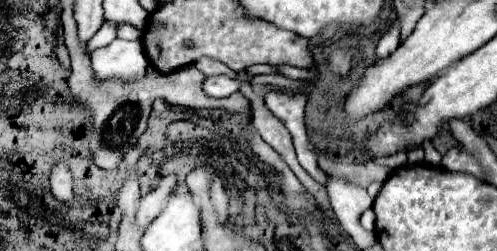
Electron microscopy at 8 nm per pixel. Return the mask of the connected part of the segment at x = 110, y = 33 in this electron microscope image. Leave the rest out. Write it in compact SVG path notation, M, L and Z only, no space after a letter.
M103 24L98 32L89 40L87 52L91 55L98 48L107 46L117 37L117 28L115 25Z

